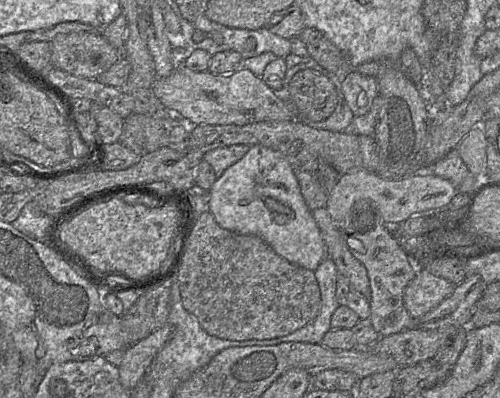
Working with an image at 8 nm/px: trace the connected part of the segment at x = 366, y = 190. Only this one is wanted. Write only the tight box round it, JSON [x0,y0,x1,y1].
[327,169,458,223]

